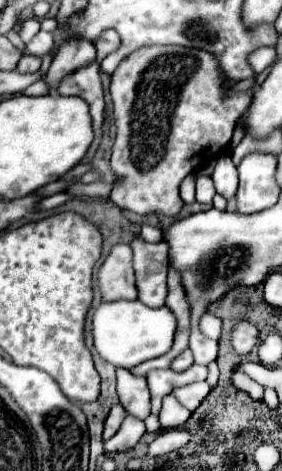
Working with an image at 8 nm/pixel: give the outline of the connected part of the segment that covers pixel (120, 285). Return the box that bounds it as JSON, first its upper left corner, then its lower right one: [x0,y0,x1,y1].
[97,243,137,301]

